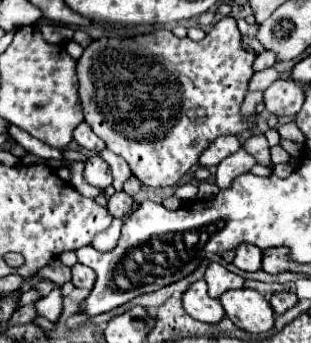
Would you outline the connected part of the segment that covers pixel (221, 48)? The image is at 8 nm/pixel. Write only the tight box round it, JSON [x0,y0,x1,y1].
[77,17,255,187]

